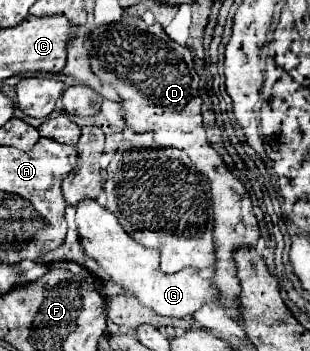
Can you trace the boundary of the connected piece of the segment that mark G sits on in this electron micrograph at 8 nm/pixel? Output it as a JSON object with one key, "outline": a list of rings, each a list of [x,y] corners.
{"outline":[[[87,199],[77,205],[77,229],[81,237],[81,247],[87,257],[93,257],[103,271],[109,275],[111,281],[121,285],[127,293],[135,295],[137,301],[149,309],[153,309],[157,315],[163,317],[177,317],[183,319],[187,315],[193,315],[203,305],[217,305],[219,303],[219,291],[215,289],[211,279],[203,279],[197,275],[197,269],[187,267],[181,269],[175,275],[167,275],[159,269],[159,249],[147,249],[139,245],[135,239],[131,239],[125,229],[119,225],[115,215],[103,207],[99,207],[97,201]]]}

